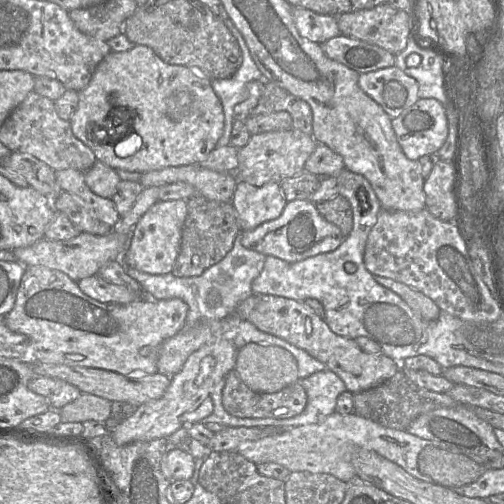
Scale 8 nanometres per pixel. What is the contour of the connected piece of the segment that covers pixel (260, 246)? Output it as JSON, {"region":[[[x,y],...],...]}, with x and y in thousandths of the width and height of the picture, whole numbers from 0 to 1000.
{"region":[[[617,397],[573,399],[552,433],[524,440],[500,456],[478,458],[476,466],[484,490],[569,520],[591,520],[663,498],[683,474],[675,454],[645,437]]]}

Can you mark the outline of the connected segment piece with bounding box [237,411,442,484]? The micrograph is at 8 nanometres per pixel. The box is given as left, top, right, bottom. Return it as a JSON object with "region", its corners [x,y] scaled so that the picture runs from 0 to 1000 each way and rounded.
{"region":[[[669,815],[635,837],[585,845],[573,853],[508,875],[480,877],[470,897],[506,921],[550,919],[567,927],[575,937],[609,935],[619,938],[647,938],[696,958],[706,950],[702,927],[696,919],[700,887],[720,887],[738,893],[762,909],[786,919],[817,944],[853,958],[855,948],[837,940],[833,909],[839,893],[851,899],[857,885],[877,885],[835,867],[823,865],[806,853],[786,853],[756,845],[704,819],[675,821]]]}

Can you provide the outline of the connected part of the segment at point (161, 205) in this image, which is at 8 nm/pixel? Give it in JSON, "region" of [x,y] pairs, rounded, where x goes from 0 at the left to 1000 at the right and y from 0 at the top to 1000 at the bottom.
{"region":[[[363,395],[315,399],[296,413],[264,452],[256,490],[240,510],[246,526],[294,544],[339,542],[357,500],[371,413]]]}

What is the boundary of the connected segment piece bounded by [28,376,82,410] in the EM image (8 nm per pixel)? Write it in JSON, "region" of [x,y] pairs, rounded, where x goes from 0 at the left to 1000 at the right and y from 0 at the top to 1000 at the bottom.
{"region":[[[69,746],[56,758],[56,770],[97,792],[101,808],[121,813],[131,802],[161,784],[161,776],[147,764],[117,750]]]}

